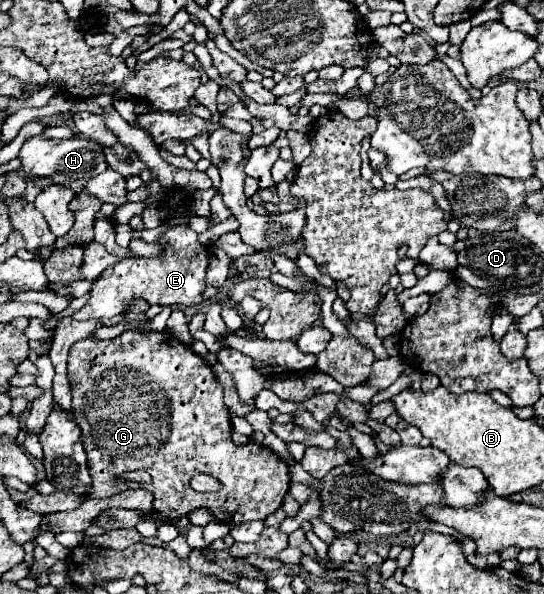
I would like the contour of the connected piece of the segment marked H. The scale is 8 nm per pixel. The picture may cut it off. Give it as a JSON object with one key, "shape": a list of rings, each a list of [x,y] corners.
{"shape":[[[34,136],[24,142],[18,158],[22,162],[22,170],[30,178],[46,178],[46,180],[50,180],[50,184],[72,188],[76,194],[84,192],[88,178],[92,178],[108,168],[106,160],[104,160],[102,146],[92,140],[80,140],[80,138],[48,140],[42,136]]]}

